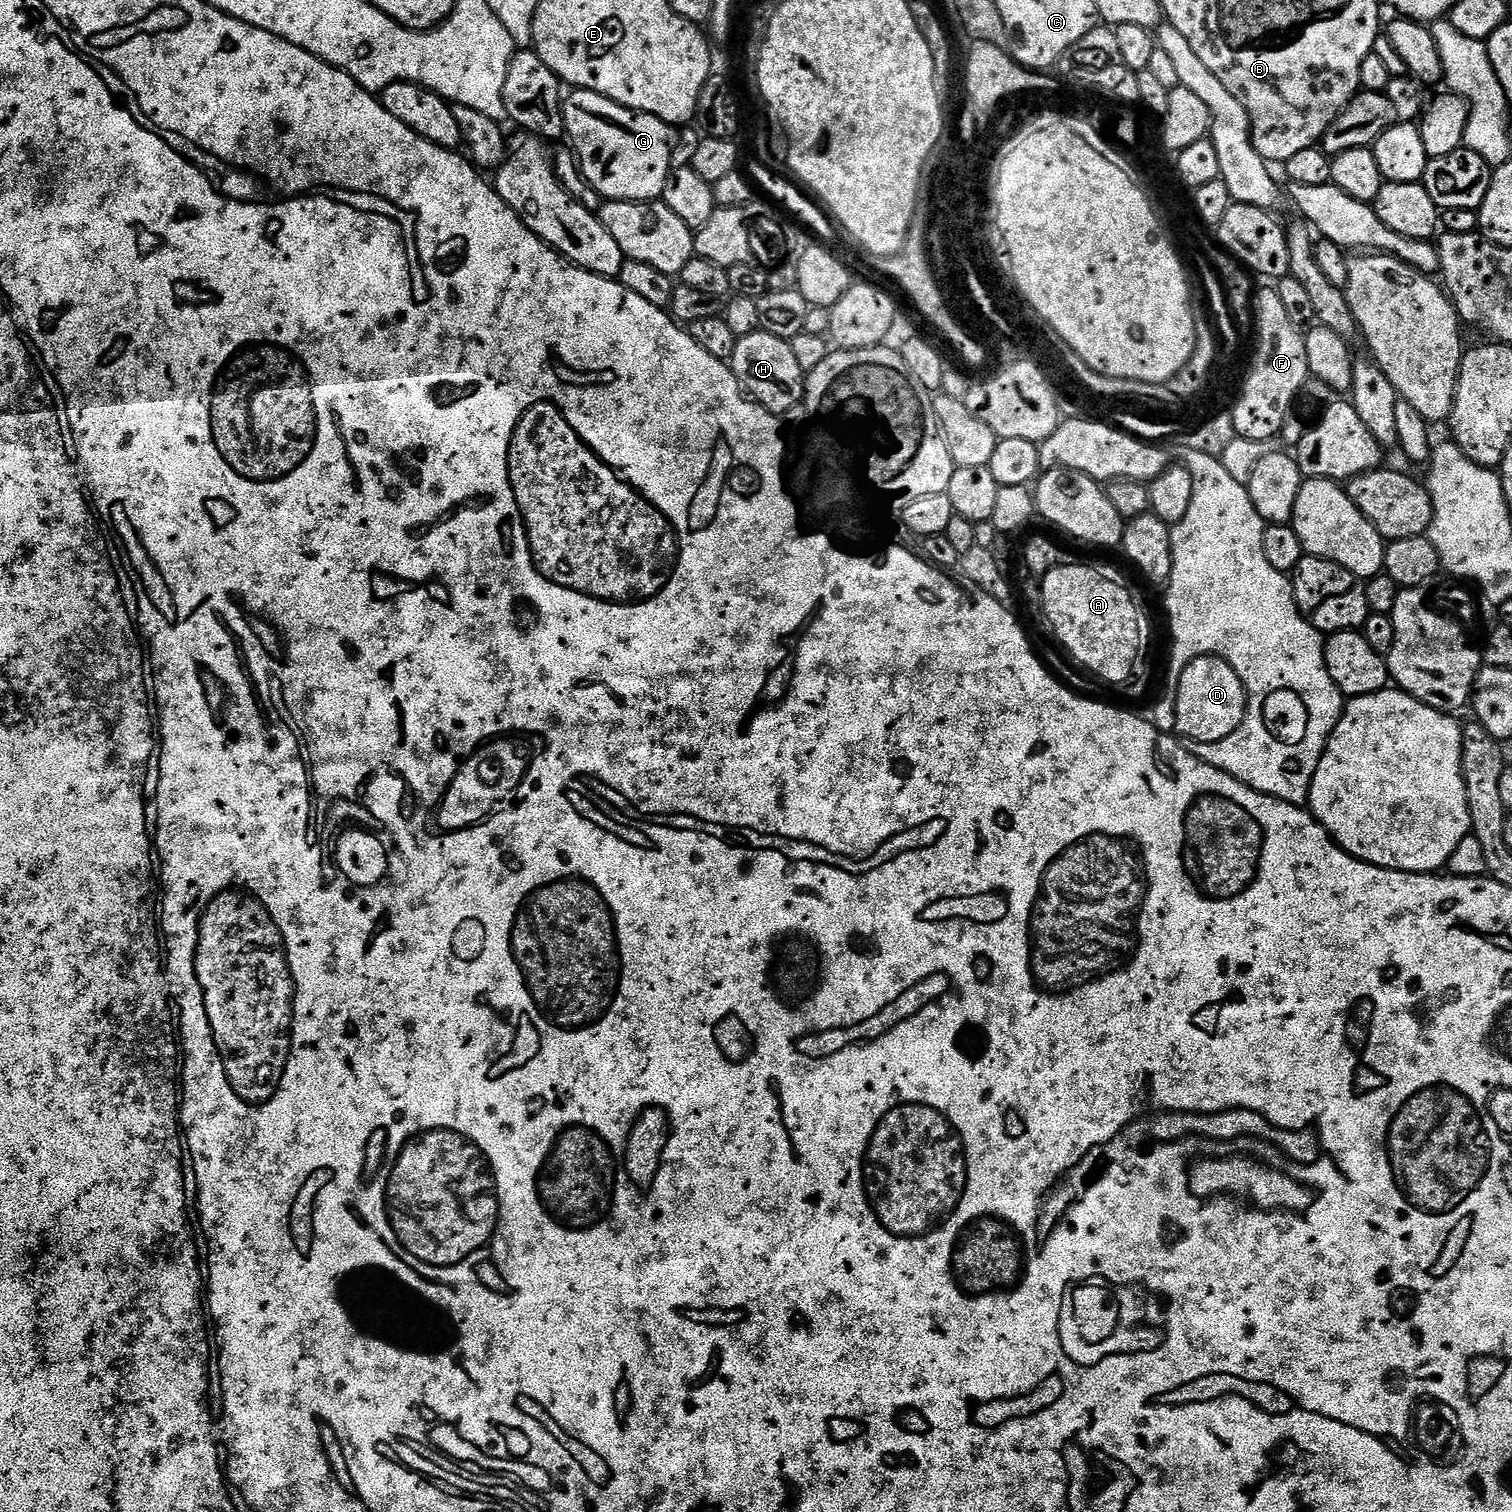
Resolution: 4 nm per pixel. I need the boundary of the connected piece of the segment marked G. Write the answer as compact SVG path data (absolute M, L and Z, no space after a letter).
M572 90L567 93L563 101L564 130L570 147L580 162L580 173L586 182L605 201L610 200L650 200L659 201L664 195L666 178L672 173L672 132L673 129L657 116L645 112L633 112L631 108L624 108L615 104L597 92Z

